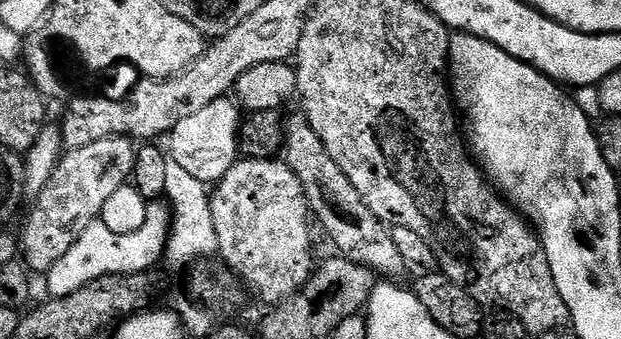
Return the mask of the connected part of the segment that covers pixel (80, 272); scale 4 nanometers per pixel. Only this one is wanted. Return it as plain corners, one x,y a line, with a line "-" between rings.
100,219
92,220
78,234
78,240
70,248
69,253
65,253
45,274
46,289
50,292
47,294
51,298
63,297
72,295
72,291
76,291
81,285
87,285
110,274
147,272
152,265
146,260
150,243
152,241
120,241
116,239
114,232
104,227

